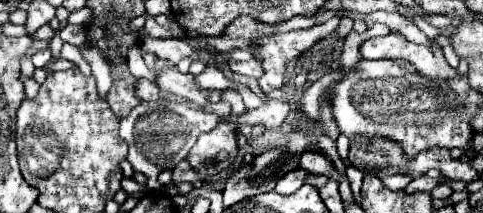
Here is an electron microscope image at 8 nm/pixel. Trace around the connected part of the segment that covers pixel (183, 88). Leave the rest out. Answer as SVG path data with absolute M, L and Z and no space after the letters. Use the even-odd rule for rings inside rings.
M144 52L142 56L144 56L146 66L158 74L156 76L156 84L158 84L160 90L176 94L176 96L180 96L184 100L190 100L190 102L198 104L200 108L204 108L204 106L210 104L208 96L204 94L204 88L196 84L196 78L192 74L180 74L176 66L156 68L156 56L154 54Z

